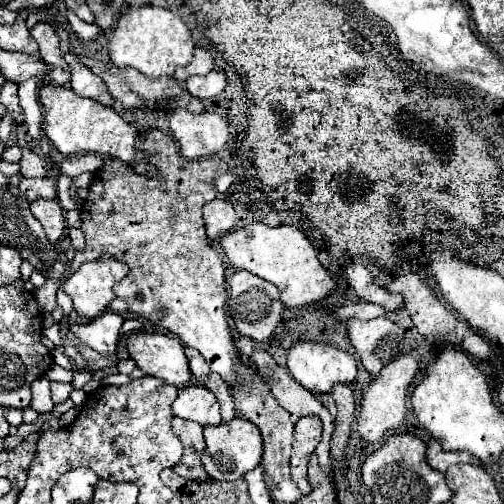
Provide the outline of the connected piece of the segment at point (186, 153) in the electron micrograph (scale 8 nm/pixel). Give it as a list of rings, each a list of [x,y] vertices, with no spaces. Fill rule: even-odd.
[[[175,109],[169,117],[169,129],[173,131],[185,159],[215,155],[231,139],[227,121],[217,113],[193,115],[187,109]]]

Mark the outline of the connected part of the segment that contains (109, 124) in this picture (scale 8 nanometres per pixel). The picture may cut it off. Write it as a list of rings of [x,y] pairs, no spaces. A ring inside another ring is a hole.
[[[43,85],[39,89],[39,101],[43,105],[43,131],[49,141],[61,151],[63,155],[81,155],[81,153],[95,153],[95,155],[109,155],[123,163],[131,163],[137,155],[135,151],[135,129],[121,119],[121,115],[105,107],[93,99],[79,97],[73,89],[63,85]]]

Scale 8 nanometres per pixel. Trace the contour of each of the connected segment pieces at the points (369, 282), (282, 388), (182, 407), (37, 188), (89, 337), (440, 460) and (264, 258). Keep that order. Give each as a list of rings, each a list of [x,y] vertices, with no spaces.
[[[353,263],[349,265],[345,271],[343,271],[343,277],[345,281],[355,289],[355,293],[369,301],[369,303],[375,303],[375,305],[381,305],[385,307],[387,311],[397,311],[399,307],[403,307],[403,301],[401,301],[401,295],[397,293],[389,293],[385,291],[385,287],[379,287],[375,285],[371,273],[367,271],[365,265],[361,263]]]
[[[255,351],[251,355],[251,361],[255,363],[255,367],[263,375],[263,379],[271,385],[273,397],[279,401],[279,405],[283,405],[291,415],[298,417],[317,415],[323,421],[325,447],[323,449],[315,449],[315,453],[319,457],[319,467],[323,469],[323,473],[331,475],[329,439],[331,439],[331,433],[333,433],[333,417],[329,415],[329,411],[315,399],[313,393],[309,393],[307,389],[301,389],[301,385],[297,385],[289,377],[289,373],[283,367],[279,367],[275,363],[275,359],[267,351]]]
[[[187,385],[173,401],[173,413],[199,425],[219,425],[221,413],[215,395],[201,385]]]
[[[21,179],[19,183],[21,195],[27,197],[27,201],[35,201],[41,195],[45,195],[45,199],[55,199],[57,191],[55,191],[55,181],[53,179]]]
[[[105,311],[103,315],[95,317],[91,323],[73,325],[73,327],[69,327],[69,331],[73,331],[93,351],[97,351],[101,355],[111,355],[117,349],[119,329],[121,329],[123,321],[125,319],[121,315],[117,315],[113,311]]]
[[[431,439],[427,443],[427,463],[441,473],[445,473],[451,465],[469,463],[469,461],[471,461],[471,453],[467,451],[443,451],[437,439]]]
[[[249,223],[233,233],[223,235],[221,245],[237,269],[245,269],[279,287],[281,301],[287,307],[303,307],[315,303],[335,289],[335,281],[323,269],[313,243],[305,237],[305,233],[291,225],[269,227],[261,223]]]

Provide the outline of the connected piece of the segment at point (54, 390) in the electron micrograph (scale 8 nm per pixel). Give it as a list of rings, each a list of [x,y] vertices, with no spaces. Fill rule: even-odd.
[[[51,381],[51,399],[55,403],[67,401],[71,391],[73,391],[73,385],[71,383],[55,383],[55,381]]]

